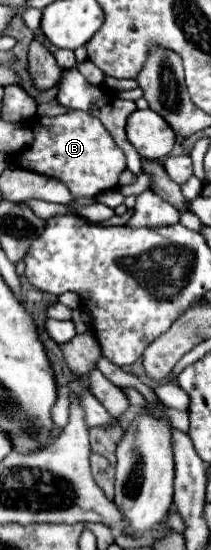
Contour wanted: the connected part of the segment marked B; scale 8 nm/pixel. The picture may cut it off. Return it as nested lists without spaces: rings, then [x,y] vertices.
[[[69,110],[57,117],[33,117],[35,139],[27,147],[19,161],[27,169],[37,171],[47,177],[57,177],[67,185],[73,197],[95,197],[101,191],[115,189],[119,175],[127,169],[125,153],[115,145],[113,137],[107,133],[101,121],[80,110]]]

